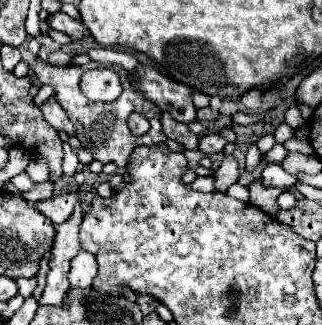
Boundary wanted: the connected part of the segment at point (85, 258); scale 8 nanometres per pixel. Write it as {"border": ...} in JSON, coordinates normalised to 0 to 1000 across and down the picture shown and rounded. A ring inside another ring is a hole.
{"border":[[[248,769],[236,782],[236,794],[224,794],[224,812],[217,812],[217,837],[211,837],[217,880],[230,880],[230,886],[280,886],[298,831],[304,831],[298,794],[286,794],[280,775]]]}

